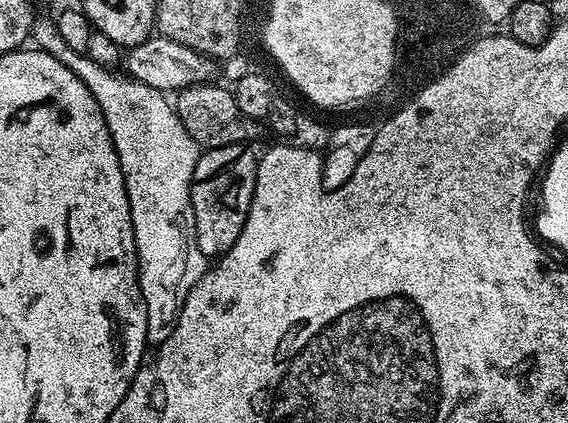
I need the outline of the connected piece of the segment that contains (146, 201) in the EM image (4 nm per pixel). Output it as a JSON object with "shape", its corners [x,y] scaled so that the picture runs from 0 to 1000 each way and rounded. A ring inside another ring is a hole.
{"shape":[[[114,123],[111,156],[118,156],[118,165],[125,165],[125,175],[139,184],[139,194],[157,206],[167,241],[174,241],[174,260],[181,260],[181,279],[210,364],[210,392],[220,423],[241,584],[241,662],[248,669],[248,693],[255,707],[262,780],[269,790],[296,787],[319,733],[319,719],[347,671],[347,660],[357,650],[364,624],[363,608],[347,586],[343,515],[333,456],[356,352],[347,348],[343,326],[329,317],[322,288],[312,277],[310,253],[299,239],[298,246],[290,239],[296,236],[292,220],[248,199],[211,168],[174,156],[174,147],[160,147],[160,137],[146,123]]]}

